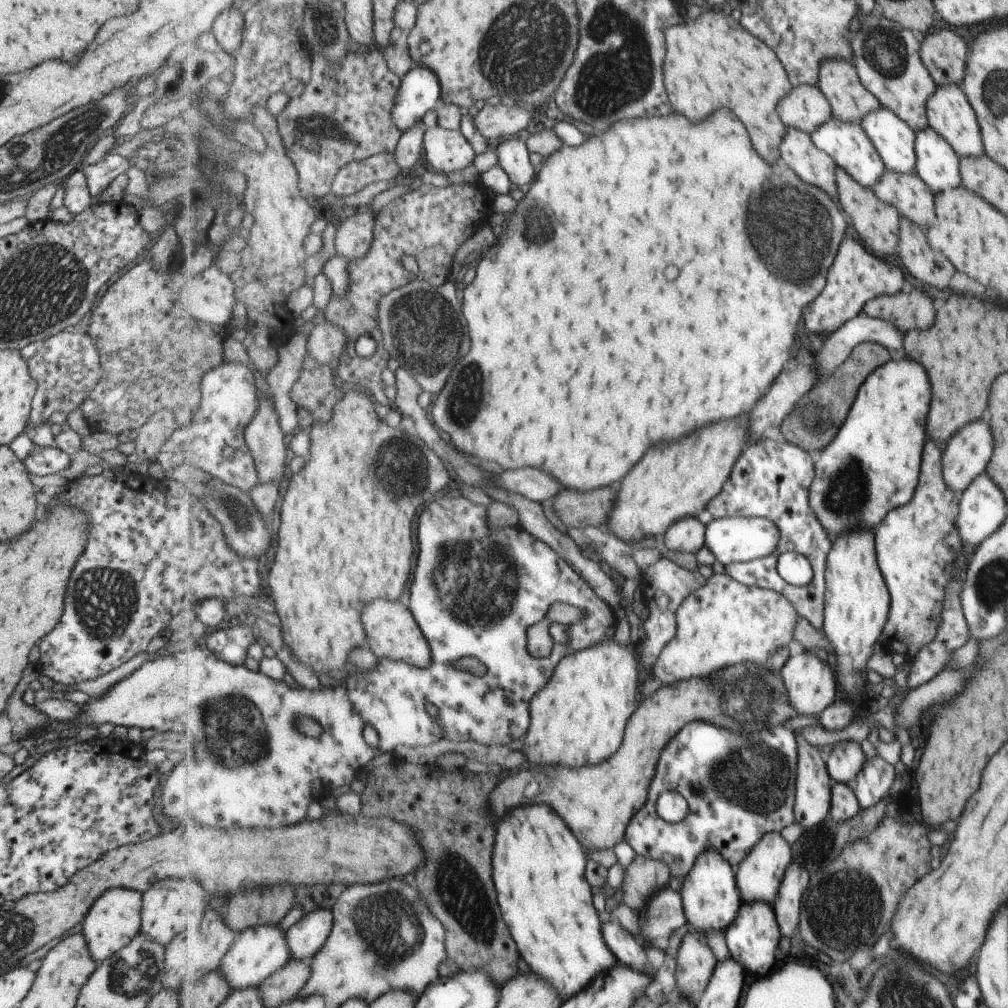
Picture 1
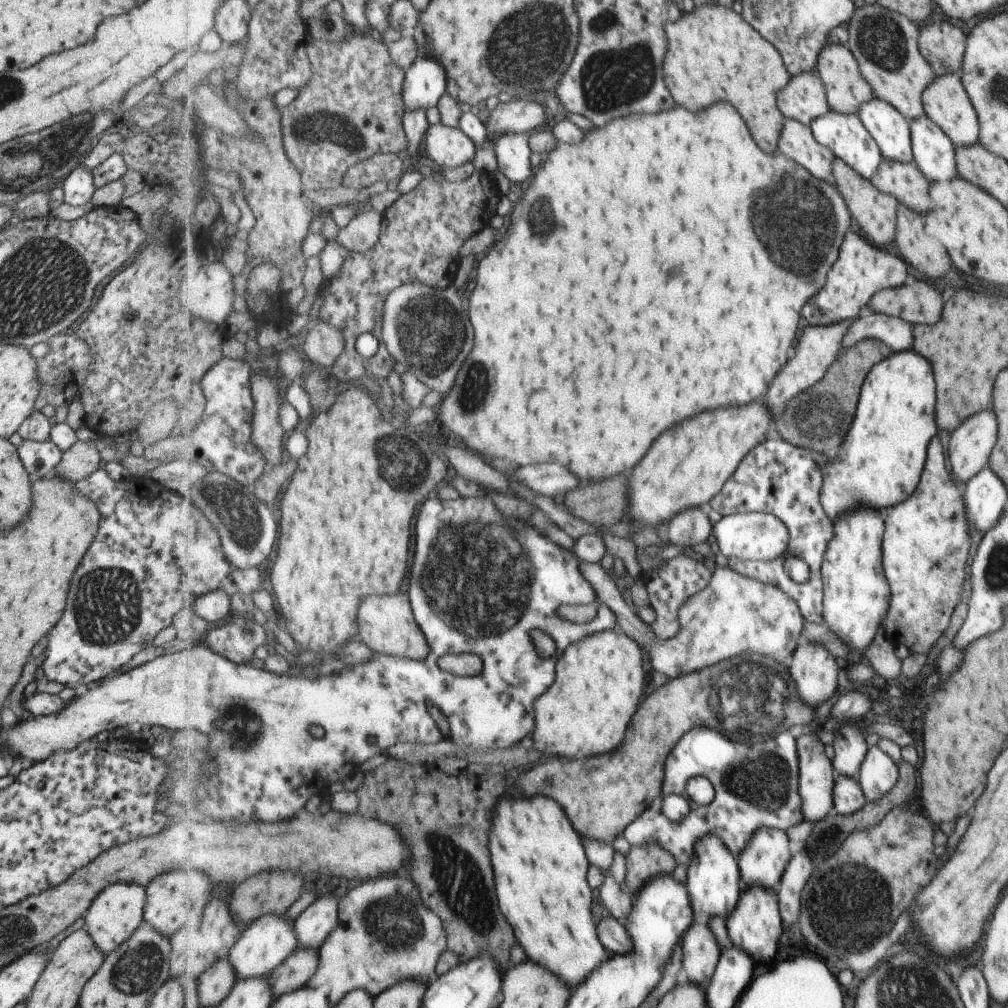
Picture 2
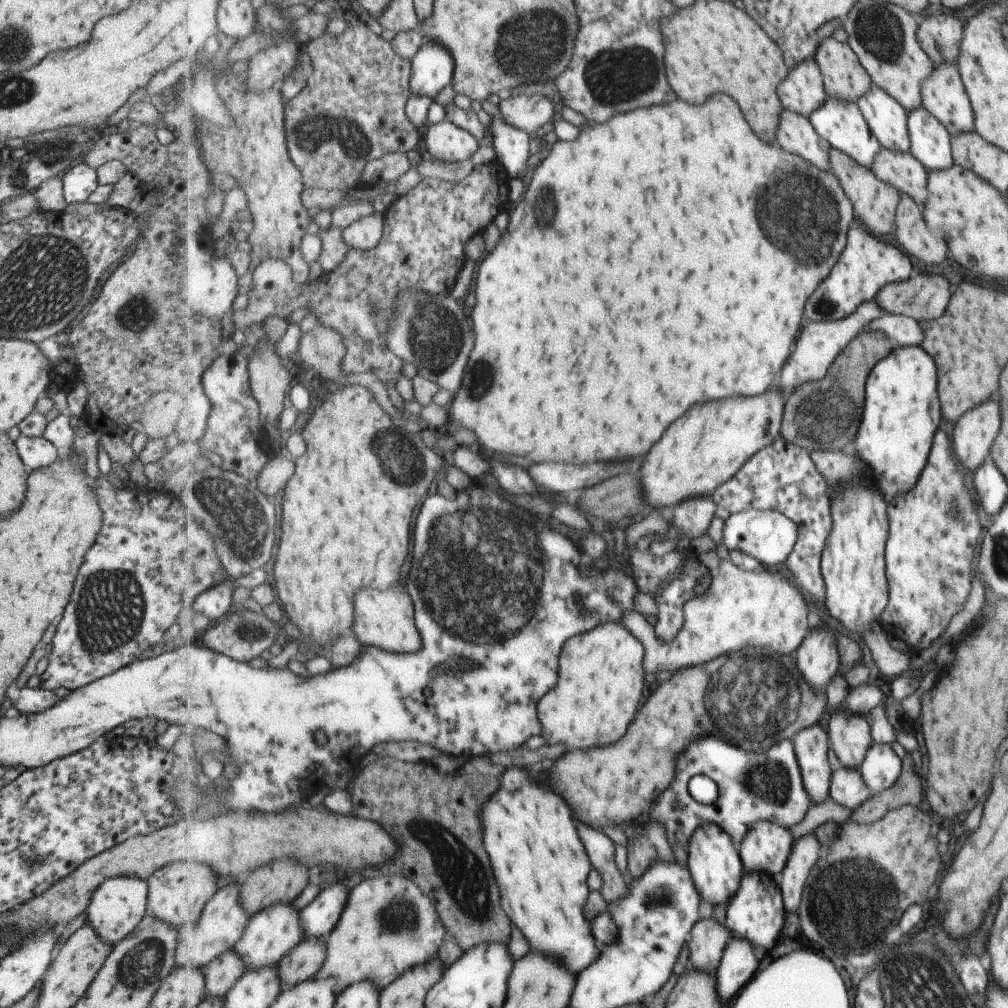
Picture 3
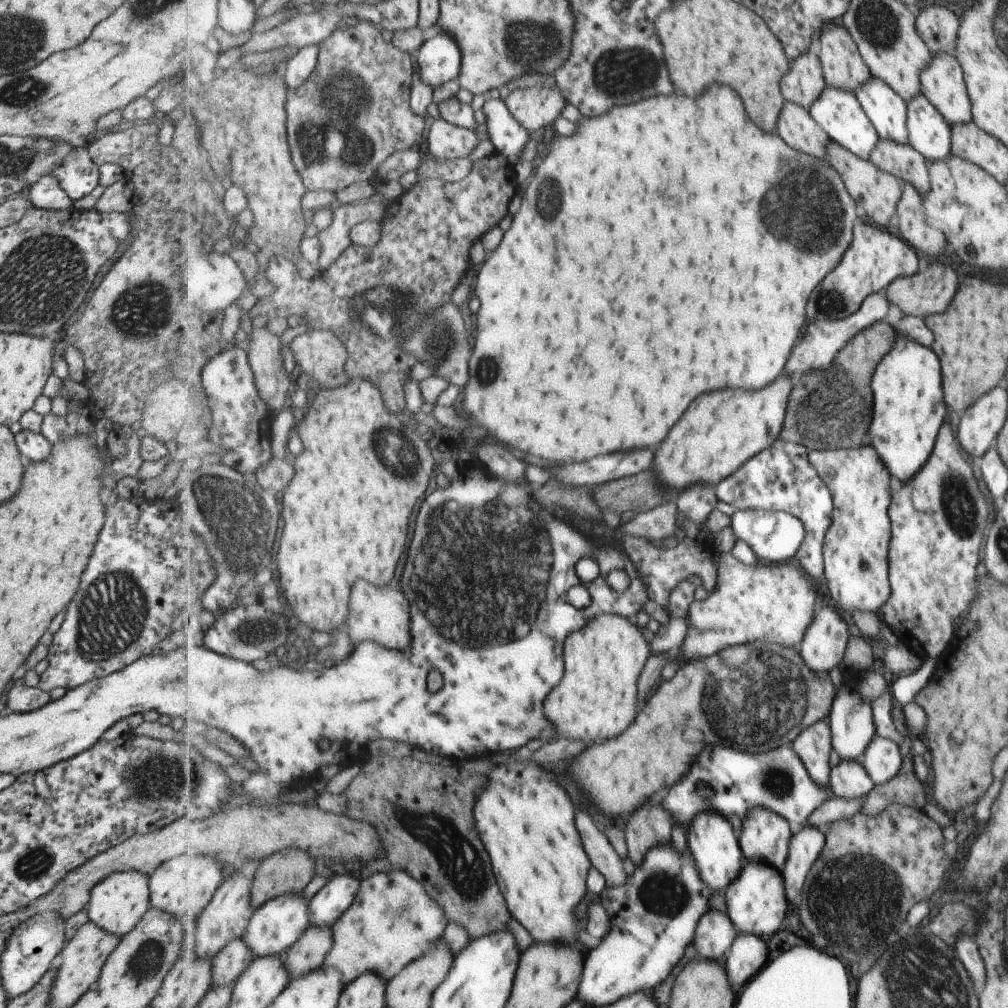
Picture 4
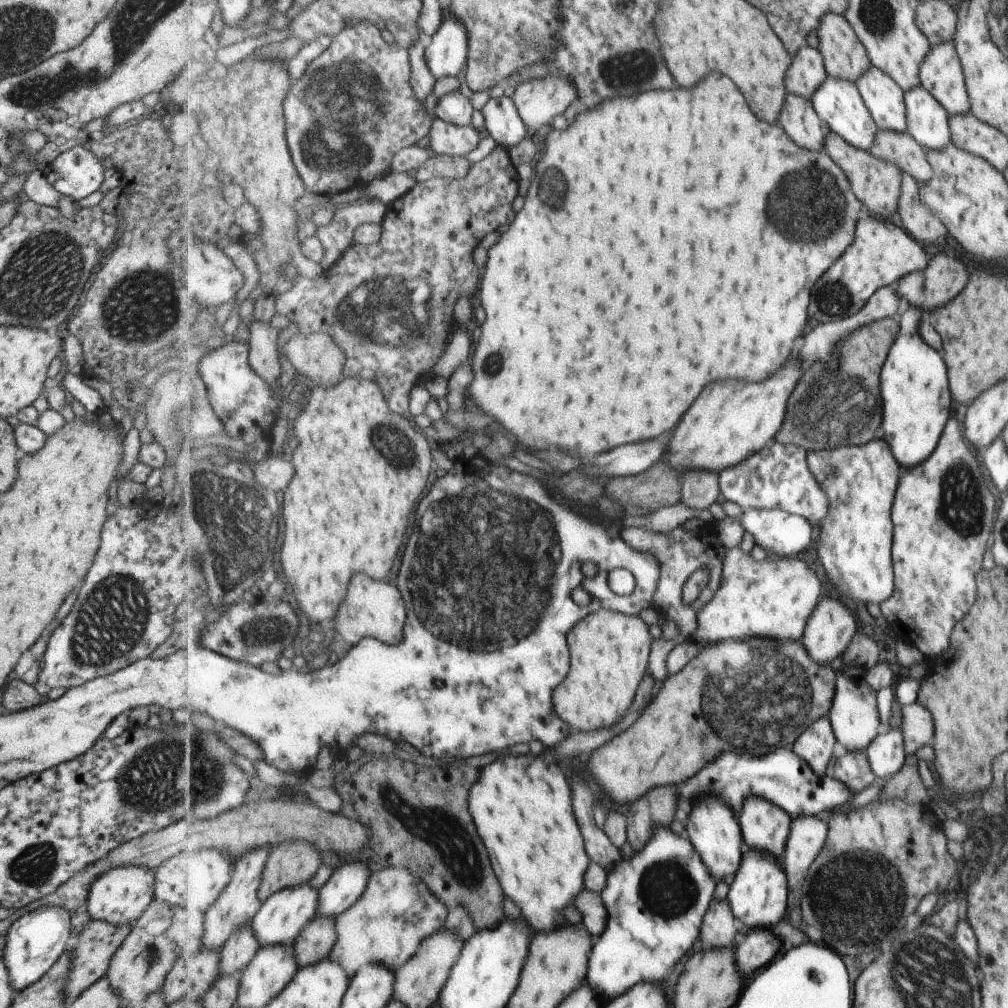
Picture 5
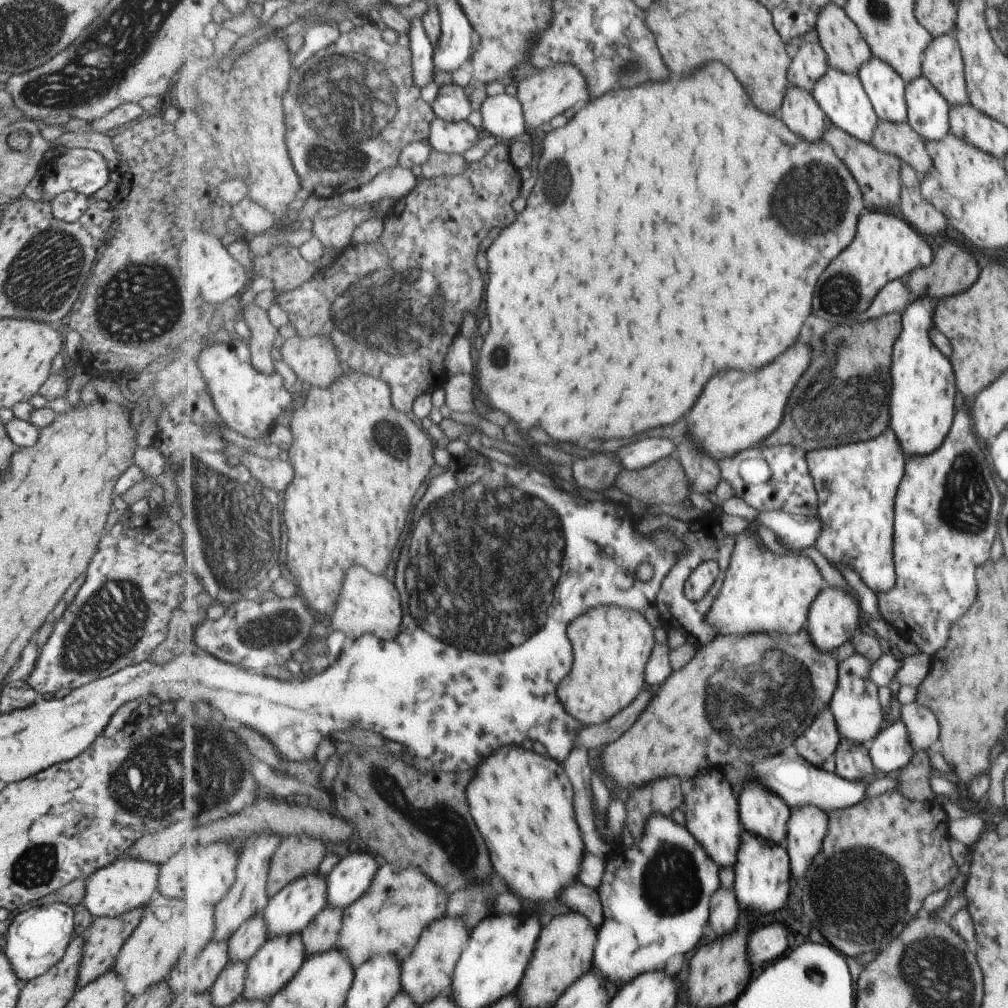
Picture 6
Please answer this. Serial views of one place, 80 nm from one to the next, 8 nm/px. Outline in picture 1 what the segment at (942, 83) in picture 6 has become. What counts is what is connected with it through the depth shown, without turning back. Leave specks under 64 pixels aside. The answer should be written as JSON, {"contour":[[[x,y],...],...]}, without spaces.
{"contour":[[[945,84],[945,86],[937,86],[935,92],[931,94],[926,102],[926,118],[927,125],[933,132],[939,133],[939,136],[947,141],[947,144],[951,145],[958,158],[983,156],[984,149],[975,114],[959,85]]]}

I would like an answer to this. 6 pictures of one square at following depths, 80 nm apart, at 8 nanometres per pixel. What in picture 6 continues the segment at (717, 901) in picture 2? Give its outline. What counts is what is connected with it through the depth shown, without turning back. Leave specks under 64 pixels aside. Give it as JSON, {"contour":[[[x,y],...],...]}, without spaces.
{"contour":[[[709,770],[691,780],[692,789],[685,799],[685,824],[720,868],[734,868],[738,862],[745,830],[740,815],[738,790],[729,784],[729,779],[723,776],[723,772],[719,772],[719,770]]]}

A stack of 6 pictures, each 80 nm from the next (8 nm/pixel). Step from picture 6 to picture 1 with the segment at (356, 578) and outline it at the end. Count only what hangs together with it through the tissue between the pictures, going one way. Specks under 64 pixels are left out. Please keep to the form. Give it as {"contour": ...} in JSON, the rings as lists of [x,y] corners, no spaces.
{"contour":[[[383,598],[373,600],[363,610],[363,624],[369,640],[367,644],[378,659],[389,658],[389,660],[407,662],[410,667],[417,668],[429,668],[433,664],[434,657],[430,641],[419,627],[406,599],[402,598],[397,602],[383,600]]]}

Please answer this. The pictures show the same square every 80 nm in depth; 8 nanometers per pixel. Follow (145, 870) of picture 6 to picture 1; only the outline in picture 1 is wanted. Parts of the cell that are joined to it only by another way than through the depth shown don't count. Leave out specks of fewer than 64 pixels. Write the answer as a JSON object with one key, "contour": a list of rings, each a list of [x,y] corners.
{"contour":[[[111,888],[94,900],[87,915],[80,923],[81,936],[87,944],[87,952],[93,962],[99,964],[107,960],[109,956],[119,952],[123,946],[127,946],[131,938],[139,933],[140,905],[140,893],[135,890],[123,890],[123,888]]]}

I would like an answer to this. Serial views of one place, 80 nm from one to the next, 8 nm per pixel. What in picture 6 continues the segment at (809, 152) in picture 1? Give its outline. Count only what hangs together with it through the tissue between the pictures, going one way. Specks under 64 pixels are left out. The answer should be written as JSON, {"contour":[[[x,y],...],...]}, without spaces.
{"contour":[[[791,86],[781,108],[781,116],[794,133],[808,141],[824,138],[830,120],[810,90]]]}

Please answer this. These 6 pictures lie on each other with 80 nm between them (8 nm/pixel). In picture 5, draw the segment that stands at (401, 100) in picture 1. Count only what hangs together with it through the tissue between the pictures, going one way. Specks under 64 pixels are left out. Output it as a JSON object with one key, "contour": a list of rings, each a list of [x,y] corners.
{"contour":[[[451,11],[444,12],[440,29],[426,50],[430,71],[437,79],[455,77],[468,62],[470,36],[467,25]]]}

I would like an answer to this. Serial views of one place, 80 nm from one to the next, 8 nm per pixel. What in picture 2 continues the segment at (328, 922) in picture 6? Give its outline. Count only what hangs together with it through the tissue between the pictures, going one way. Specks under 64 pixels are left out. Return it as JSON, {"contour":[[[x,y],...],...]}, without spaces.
{"contour":[[[301,947],[267,977],[276,998],[305,987],[320,965],[320,948]]]}

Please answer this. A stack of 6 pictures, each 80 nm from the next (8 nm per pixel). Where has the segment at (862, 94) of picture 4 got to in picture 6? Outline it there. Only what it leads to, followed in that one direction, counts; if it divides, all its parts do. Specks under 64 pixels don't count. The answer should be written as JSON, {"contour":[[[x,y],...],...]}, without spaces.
{"contour":[[[873,56],[858,68],[857,73],[879,120],[892,123],[905,121],[902,76],[886,61]]]}

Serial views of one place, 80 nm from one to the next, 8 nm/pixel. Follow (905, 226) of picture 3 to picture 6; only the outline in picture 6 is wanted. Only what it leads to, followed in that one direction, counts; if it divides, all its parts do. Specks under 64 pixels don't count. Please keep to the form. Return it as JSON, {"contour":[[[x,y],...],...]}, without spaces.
{"contour":[[[901,164],[901,194],[899,194],[899,208],[907,224],[917,232],[929,236],[941,234],[945,230],[945,216],[919,193],[921,179],[908,164]]]}

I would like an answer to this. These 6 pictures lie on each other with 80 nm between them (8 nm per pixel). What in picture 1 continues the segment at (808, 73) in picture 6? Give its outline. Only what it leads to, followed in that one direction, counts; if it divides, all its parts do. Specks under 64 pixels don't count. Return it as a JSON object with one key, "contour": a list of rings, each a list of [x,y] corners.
{"contour":[[[801,84],[779,104],[778,114],[788,129],[797,128],[812,135],[819,126],[831,122],[834,109],[820,86]]]}

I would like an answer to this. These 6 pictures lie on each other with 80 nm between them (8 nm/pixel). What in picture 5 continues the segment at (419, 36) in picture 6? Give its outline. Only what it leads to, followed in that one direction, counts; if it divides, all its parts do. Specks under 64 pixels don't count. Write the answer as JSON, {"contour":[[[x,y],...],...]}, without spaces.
{"contour":[[[421,42],[413,43],[410,46],[410,63],[412,66],[412,77],[410,83],[413,85],[416,98],[422,103],[425,98],[434,92],[436,76],[430,71],[426,59],[427,47]]]}

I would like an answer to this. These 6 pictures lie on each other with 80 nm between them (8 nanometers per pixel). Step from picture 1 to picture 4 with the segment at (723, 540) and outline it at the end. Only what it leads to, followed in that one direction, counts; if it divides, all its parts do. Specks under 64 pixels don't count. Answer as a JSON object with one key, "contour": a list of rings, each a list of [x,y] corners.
{"contour":[[[735,510],[731,516],[731,526],[738,539],[749,544],[758,558],[777,563],[795,557],[807,534],[804,522],[800,518],[791,513],[776,510]]]}

